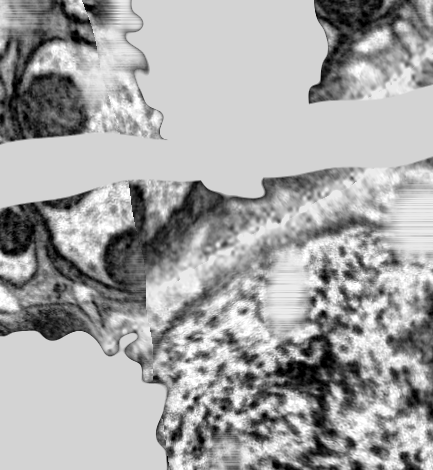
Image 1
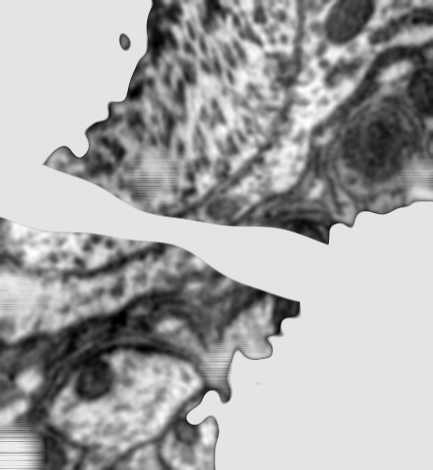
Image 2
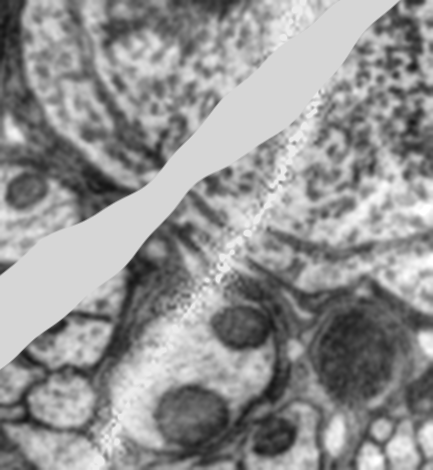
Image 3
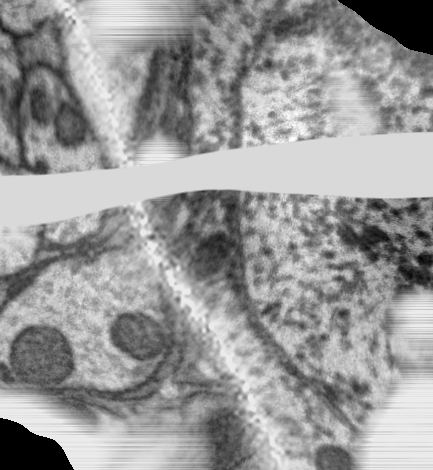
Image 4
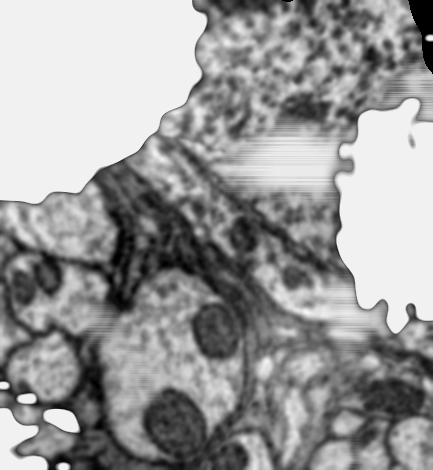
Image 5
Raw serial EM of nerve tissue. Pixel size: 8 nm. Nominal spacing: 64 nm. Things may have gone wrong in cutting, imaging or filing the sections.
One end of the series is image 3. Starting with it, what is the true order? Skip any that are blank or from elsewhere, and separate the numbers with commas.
3, 1, 2, 4, 5

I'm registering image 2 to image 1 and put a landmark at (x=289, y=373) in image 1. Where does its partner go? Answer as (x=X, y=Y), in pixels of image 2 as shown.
(x=161, y=18)

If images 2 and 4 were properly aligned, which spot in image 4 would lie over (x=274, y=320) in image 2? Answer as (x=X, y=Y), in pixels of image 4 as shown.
(x=139, y=314)

